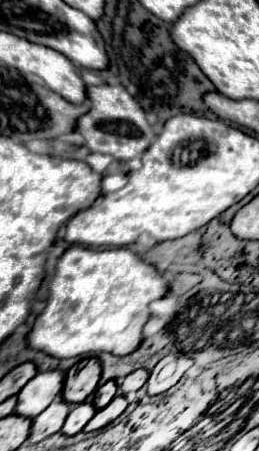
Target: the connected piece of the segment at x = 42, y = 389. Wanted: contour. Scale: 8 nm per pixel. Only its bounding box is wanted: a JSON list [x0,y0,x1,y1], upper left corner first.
[16,369,64,419]

